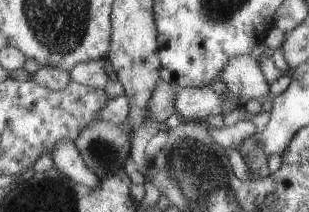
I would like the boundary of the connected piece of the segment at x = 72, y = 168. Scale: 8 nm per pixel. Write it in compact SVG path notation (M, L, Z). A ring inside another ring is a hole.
M75 140L59 142L51 156L53 165L57 166L63 174L67 174L67 178L71 178L71 180L75 180L79 184L91 186L91 188L99 188L101 186L101 178L83 160Z

